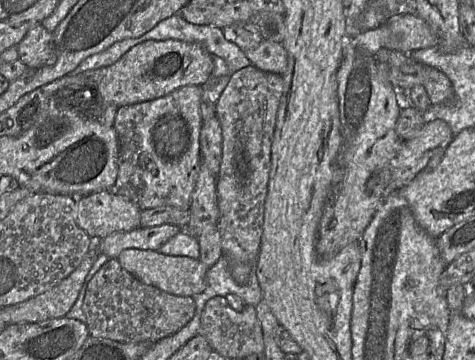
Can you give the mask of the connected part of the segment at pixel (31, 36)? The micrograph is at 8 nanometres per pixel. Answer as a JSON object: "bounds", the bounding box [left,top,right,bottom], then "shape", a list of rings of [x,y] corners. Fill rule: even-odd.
{"bounds":[16,23,54,68],"shape":[[[42,23],[31,27],[16,47],[18,59],[28,68],[39,68],[54,62],[53,33]]]}

